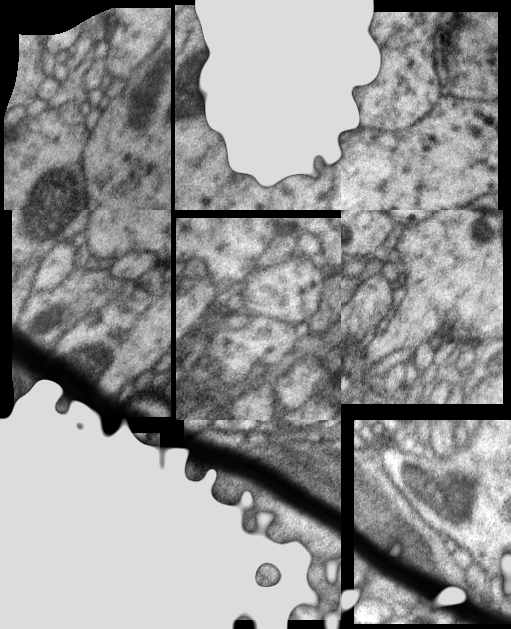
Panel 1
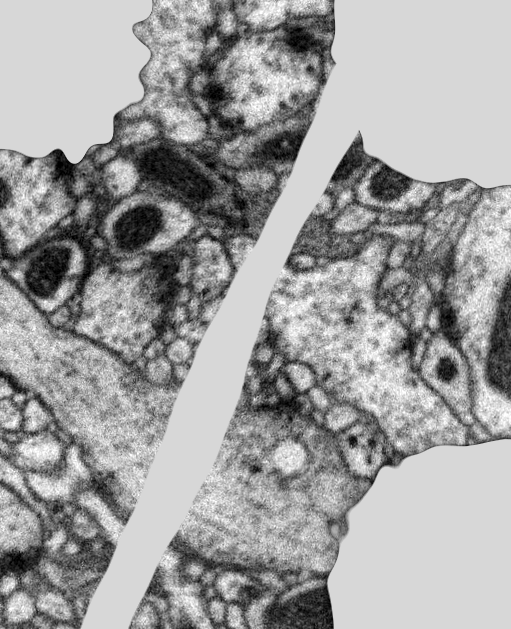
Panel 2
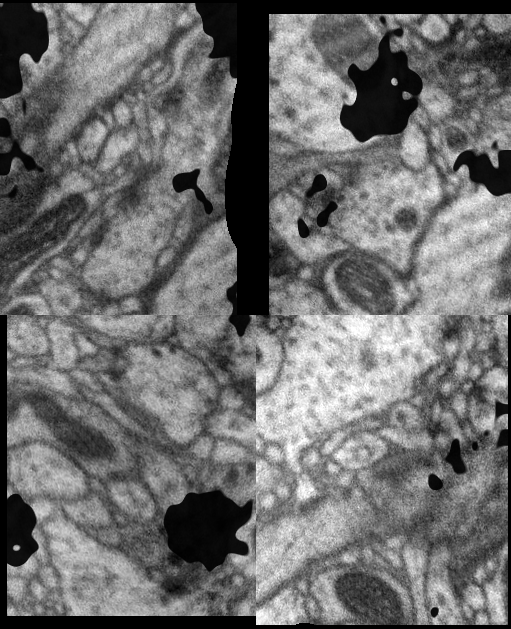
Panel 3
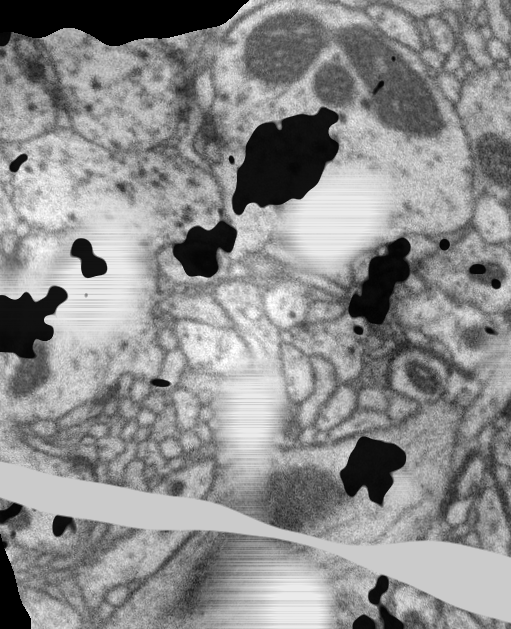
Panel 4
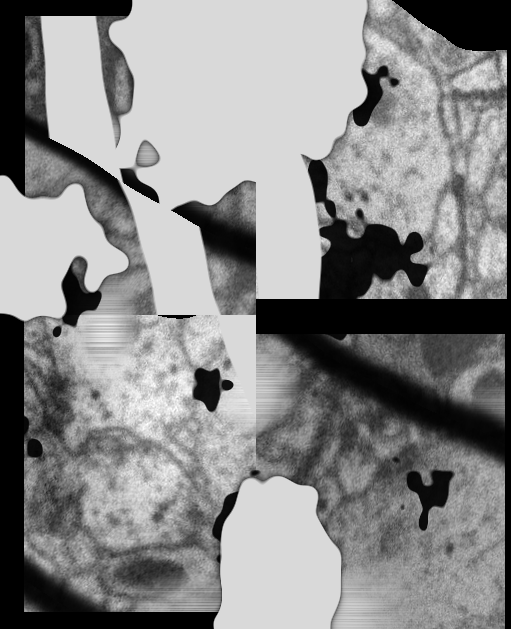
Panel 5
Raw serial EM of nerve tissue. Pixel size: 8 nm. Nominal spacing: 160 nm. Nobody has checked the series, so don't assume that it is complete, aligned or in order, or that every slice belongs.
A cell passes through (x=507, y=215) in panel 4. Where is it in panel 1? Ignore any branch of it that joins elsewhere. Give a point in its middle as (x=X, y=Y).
(x=57, y=263)

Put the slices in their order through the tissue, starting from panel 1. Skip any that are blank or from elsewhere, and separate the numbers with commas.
1, 4, 5, 2, 3

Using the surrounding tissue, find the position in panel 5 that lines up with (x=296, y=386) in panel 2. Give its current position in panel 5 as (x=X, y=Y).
(x=406, y=443)

